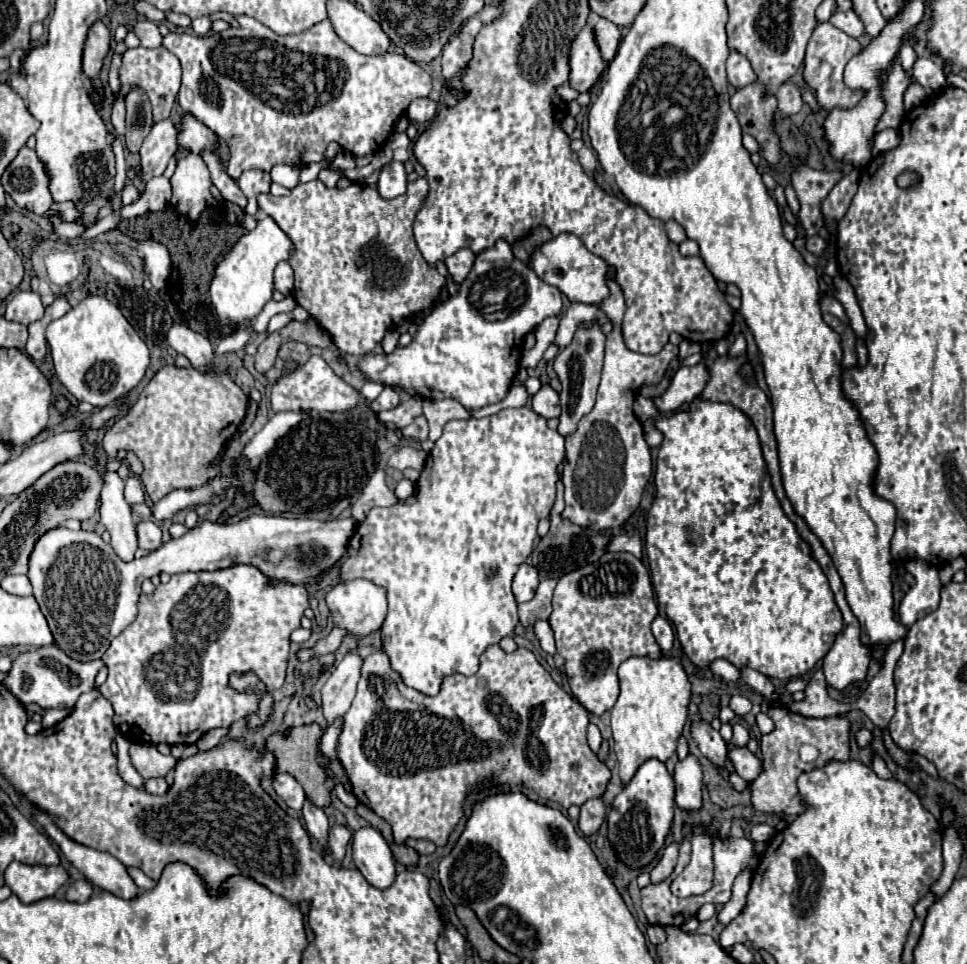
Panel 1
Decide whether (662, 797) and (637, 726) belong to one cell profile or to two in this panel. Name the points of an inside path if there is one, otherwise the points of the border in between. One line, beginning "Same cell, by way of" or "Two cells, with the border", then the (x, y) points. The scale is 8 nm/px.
Two cells, with the border (624, 785), (631, 781), (637, 770), (647, 760), (657, 759), (665, 763)

